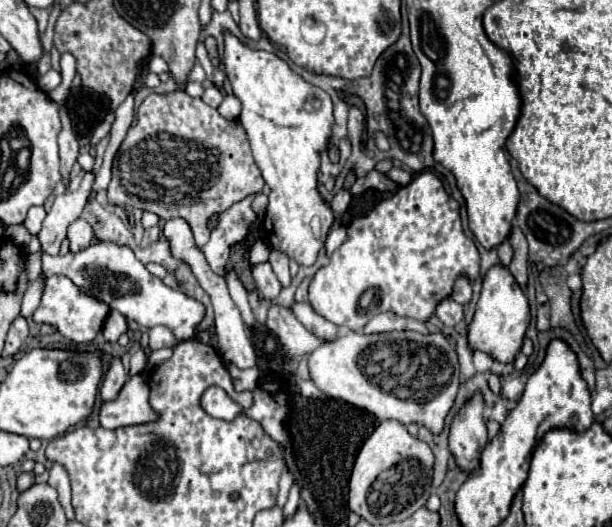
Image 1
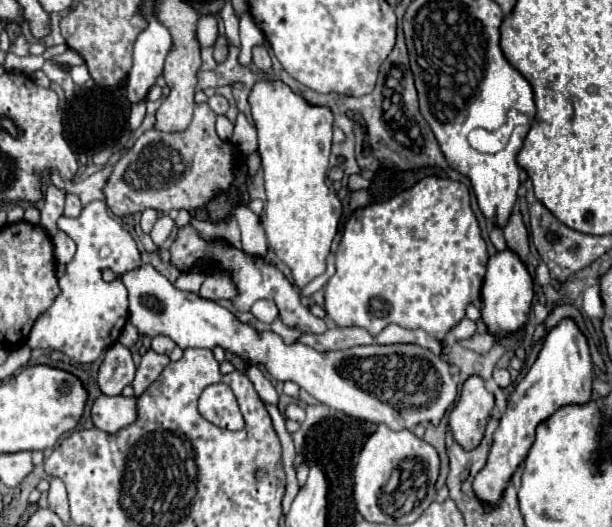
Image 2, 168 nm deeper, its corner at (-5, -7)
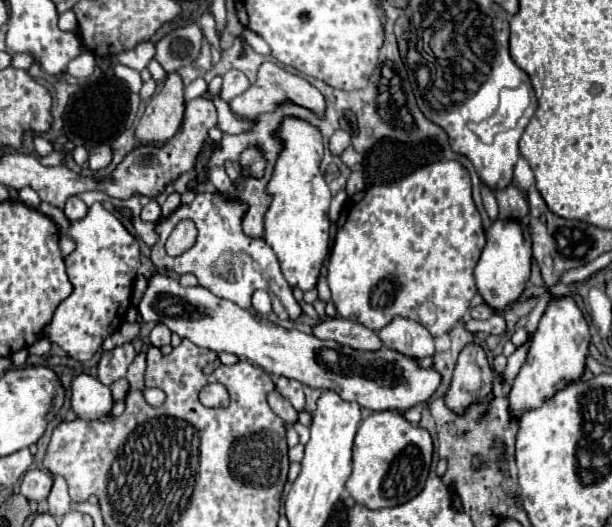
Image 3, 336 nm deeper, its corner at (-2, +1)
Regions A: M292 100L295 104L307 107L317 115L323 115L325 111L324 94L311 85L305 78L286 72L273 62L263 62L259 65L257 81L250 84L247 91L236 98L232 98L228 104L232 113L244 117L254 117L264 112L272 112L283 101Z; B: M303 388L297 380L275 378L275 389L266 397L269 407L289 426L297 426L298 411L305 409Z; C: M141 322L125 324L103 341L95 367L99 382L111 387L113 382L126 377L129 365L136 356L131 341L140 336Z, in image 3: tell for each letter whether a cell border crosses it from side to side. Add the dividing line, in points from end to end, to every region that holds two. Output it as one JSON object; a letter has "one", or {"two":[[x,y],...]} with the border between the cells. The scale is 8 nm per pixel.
{"A":"one","B":{"two":[[275,389],[287,399],[297,411]]},"C":{"two":[[130,343],[125,342],[101,351]]}}

